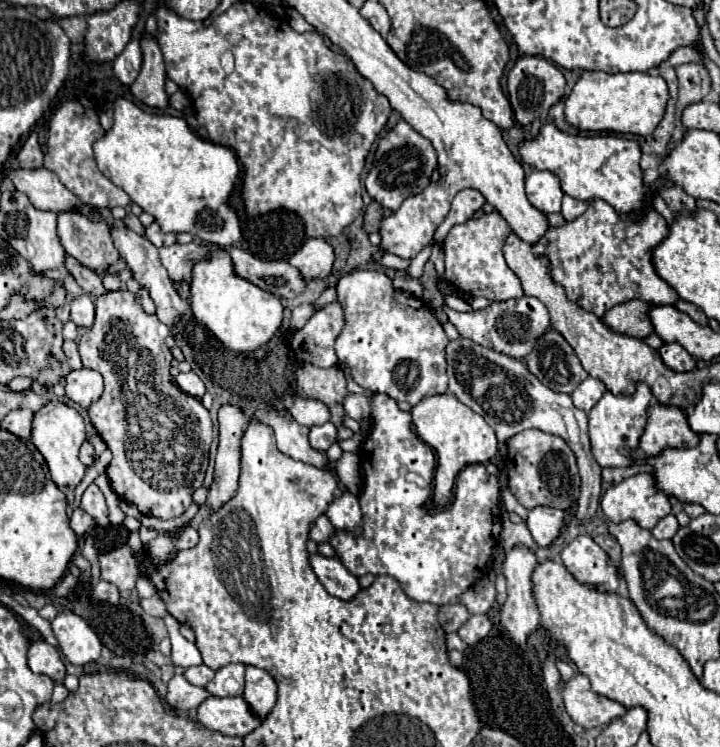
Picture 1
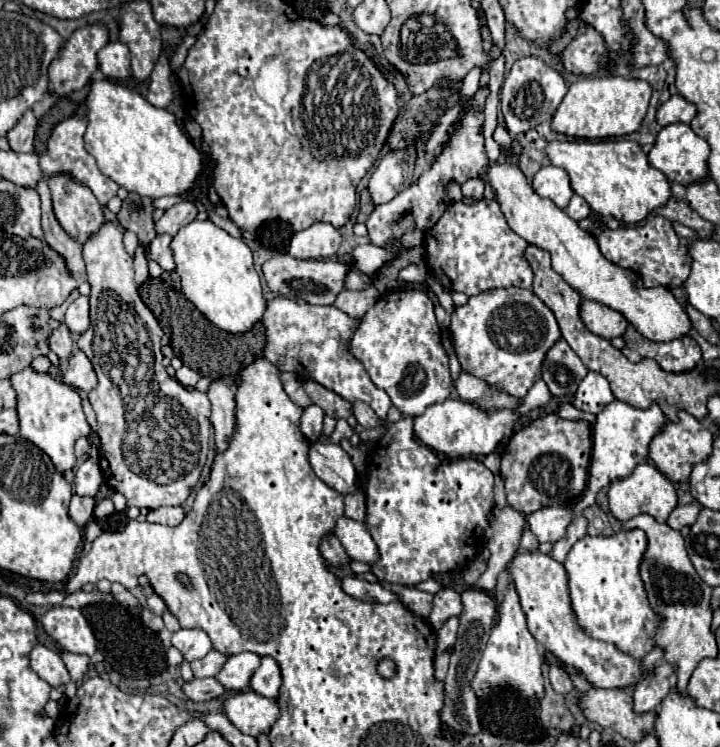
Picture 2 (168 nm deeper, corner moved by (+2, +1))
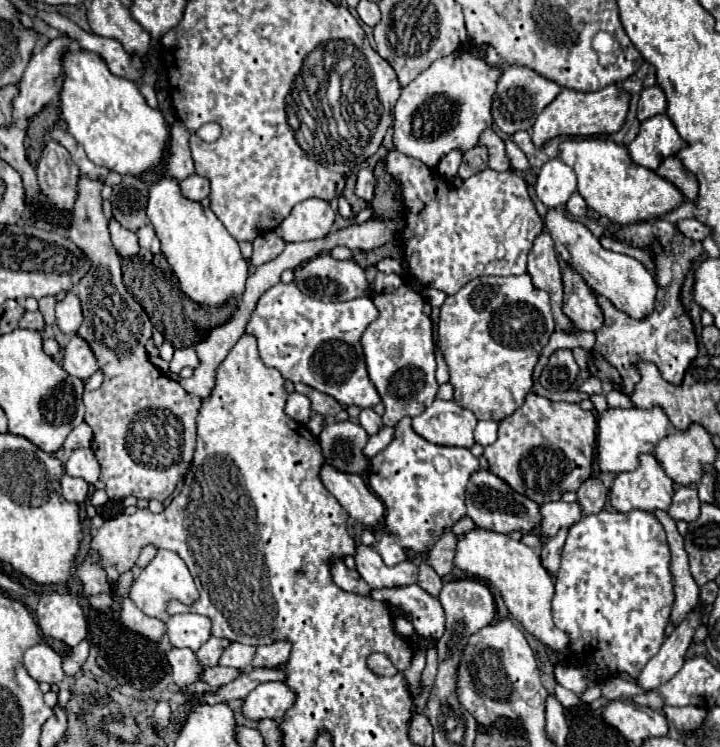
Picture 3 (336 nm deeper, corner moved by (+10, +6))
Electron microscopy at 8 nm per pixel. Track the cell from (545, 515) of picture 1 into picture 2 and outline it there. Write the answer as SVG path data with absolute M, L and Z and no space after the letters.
M544 507L528 515L530 531L538 537L540 543L556 543L558 539L562 539L570 521L572 511L568 507Z

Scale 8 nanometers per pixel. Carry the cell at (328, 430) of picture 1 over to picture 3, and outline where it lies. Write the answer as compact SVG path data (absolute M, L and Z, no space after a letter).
M298 392L290 394L288 396L288 402L286 402L286 414L300 422L300 424L308 424L310 416L312 416L312 406L310 406L310 400Z

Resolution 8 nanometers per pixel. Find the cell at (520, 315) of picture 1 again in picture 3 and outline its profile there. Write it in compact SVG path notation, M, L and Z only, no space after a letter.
M528 274L522 276L480 276L470 280L460 292L446 296L440 308L438 336L444 352L450 384L454 386L454 402L472 410L478 420L502 420L524 404L532 386L532 370L542 348L554 334L554 318L550 312L550 298L538 290Z

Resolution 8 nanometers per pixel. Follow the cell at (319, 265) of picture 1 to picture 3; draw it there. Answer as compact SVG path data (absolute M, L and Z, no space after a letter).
M304 200L296 204L290 216L278 226L278 234L286 244L318 240L330 234L334 218L334 206L326 200Z

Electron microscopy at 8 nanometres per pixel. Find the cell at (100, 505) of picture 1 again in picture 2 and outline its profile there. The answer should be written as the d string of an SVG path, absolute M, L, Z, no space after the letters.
M90 455L82 465L76 467L76 479L74 479L74 491L78 495L90 495L94 497L102 485L102 469L98 463L98 457Z

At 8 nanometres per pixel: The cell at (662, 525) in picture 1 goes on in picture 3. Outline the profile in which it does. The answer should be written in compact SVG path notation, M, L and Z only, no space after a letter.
M680 488L674 498L672 498L672 504L668 508L668 514L678 522L678 520L684 520L684 522L692 522L698 518L700 514L700 500L698 500L698 492L696 488Z

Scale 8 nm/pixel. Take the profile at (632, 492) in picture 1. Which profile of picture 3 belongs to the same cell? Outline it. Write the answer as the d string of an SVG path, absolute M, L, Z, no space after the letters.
M642 454L640 456L640 466L632 472L620 472L610 488L610 504L616 512L632 512L632 510L644 510L644 512L654 512L654 510L666 510L672 502L672 480L664 474L660 464L652 454Z

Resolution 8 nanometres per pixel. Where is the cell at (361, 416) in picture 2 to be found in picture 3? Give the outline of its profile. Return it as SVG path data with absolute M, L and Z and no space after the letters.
M362 408L360 416L358 416L358 422L370 436L376 434L382 428L382 418L372 408Z

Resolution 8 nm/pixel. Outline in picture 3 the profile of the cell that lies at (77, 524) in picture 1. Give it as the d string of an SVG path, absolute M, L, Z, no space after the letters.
M64 474L62 476L62 496L64 496L64 500L68 500L72 504L84 506L86 498L88 498L88 482Z

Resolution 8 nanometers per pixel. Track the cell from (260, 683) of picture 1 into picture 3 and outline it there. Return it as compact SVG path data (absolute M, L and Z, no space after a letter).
M274 642L270 646L258 646L252 666L256 668L280 668L290 656L290 648L284 642Z

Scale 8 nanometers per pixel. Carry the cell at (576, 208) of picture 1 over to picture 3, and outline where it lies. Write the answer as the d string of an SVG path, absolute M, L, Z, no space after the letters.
M574 192L574 194L570 196L568 204L566 204L566 210L568 210L572 216L584 216L586 210L588 210L588 206L586 206L584 198L582 198L578 192Z

